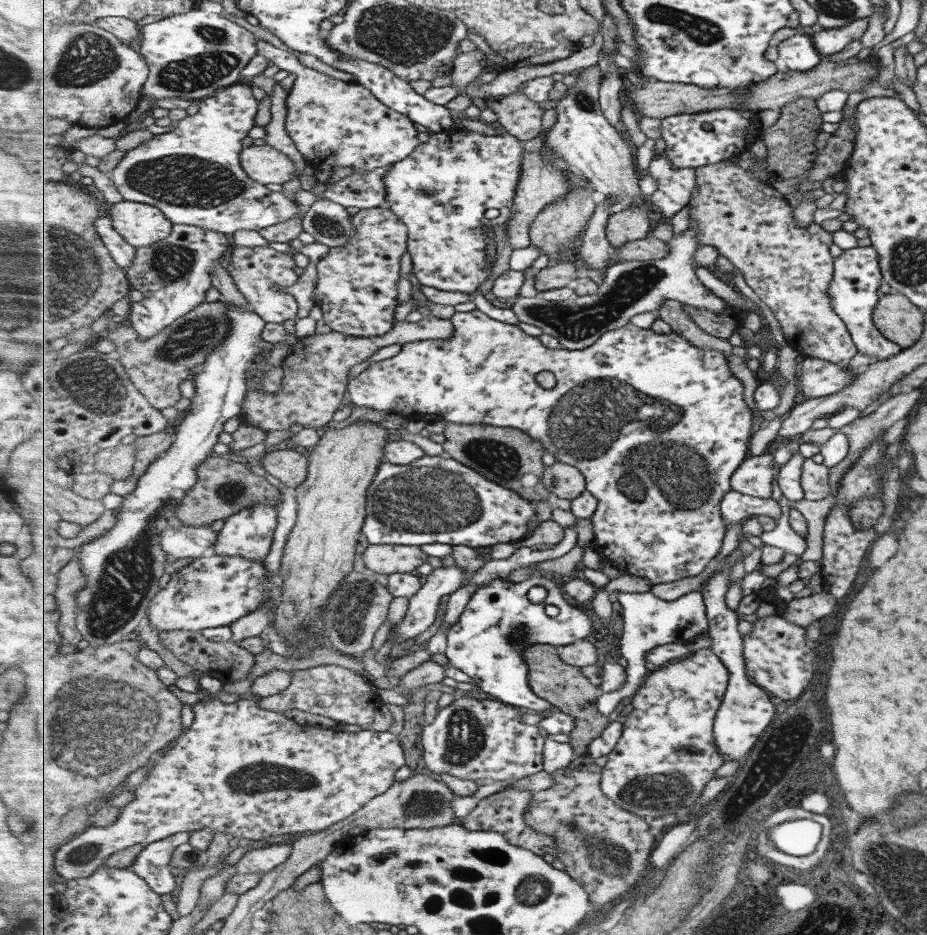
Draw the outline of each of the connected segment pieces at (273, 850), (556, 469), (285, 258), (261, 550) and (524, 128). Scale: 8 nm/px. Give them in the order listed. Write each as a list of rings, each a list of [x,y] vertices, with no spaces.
[[[266,843],[265,846],[248,851],[237,863],[240,874],[269,873],[284,864],[293,853],[293,844]]]
[[[556,461],[546,469],[545,485],[556,497],[573,501],[587,491],[587,476],[577,466]]]
[[[236,246],[228,260],[231,262],[230,274],[240,291],[248,297],[254,311],[261,314],[268,323],[284,323],[298,316],[298,300],[282,292],[283,288],[294,286],[300,280],[294,256],[269,246]]]
[[[259,504],[250,507],[225,520],[215,555],[246,557],[257,562],[265,562],[276,541],[278,528],[278,507],[275,504]]]
[[[518,87],[512,95],[490,97],[487,105],[495,108],[500,115],[500,124],[508,129],[514,136],[523,142],[534,140],[542,134],[545,104],[534,102],[524,91]]]

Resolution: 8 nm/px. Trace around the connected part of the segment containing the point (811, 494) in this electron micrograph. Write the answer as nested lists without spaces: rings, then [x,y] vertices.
[[[811,458],[803,459],[799,464],[802,469],[802,488],[804,501],[821,501],[829,495],[829,468],[812,461]]]

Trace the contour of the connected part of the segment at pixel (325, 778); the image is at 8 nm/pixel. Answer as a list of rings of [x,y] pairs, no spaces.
[[[222,699],[216,701],[206,701],[205,703],[196,703],[192,705],[195,711],[195,719],[192,726],[181,734],[176,746],[160,758],[156,763],[154,770],[150,772],[148,780],[134,793],[137,797],[122,809],[119,819],[106,828],[90,827],[86,832],[75,831],[65,838],[56,842],[57,853],[57,872],[59,880],[78,880],[78,878],[88,878],[98,869],[108,863],[108,860],[118,852],[138,844],[152,844],[165,838],[170,838],[178,832],[200,831],[209,829],[214,832],[225,832],[239,836],[240,838],[249,838],[250,840],[264,840],[271,836],[286,836],[286,834],[298,834],[298,832],[320,832],[325,831],[339,822],[346,821],[346,818],[352,818],[354,814],[366,808],[376,797],[382,796],[388,792],[398,781],[398,772],[407,766],[407,755],[402,742],[398,740],[398,735],[392,732],[380,732],[370,729],[362,730],[358,733],[348,733],[337,728],[311,727],[306,724],[298,724],[296,720],[287,718],[283,713],[273,710],[266,710],[260,702],[255,699],[240,699],[235,703],[227,704]]]

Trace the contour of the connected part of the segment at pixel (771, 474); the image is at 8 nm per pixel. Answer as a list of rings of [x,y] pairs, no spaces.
[[[775,439],[770,449],[759,456],[751,455],[737,470],[733,478],[733,488],[756,498],[772,498],[774,494],[774,478],[777,476],[774,463],[776,452],[784,445],[784,441]]]

